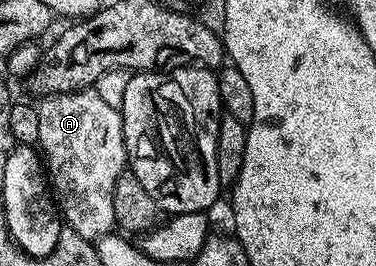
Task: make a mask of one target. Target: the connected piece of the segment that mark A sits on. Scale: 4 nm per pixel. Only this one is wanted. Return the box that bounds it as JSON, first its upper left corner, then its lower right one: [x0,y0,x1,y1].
[38,90,128,242]

